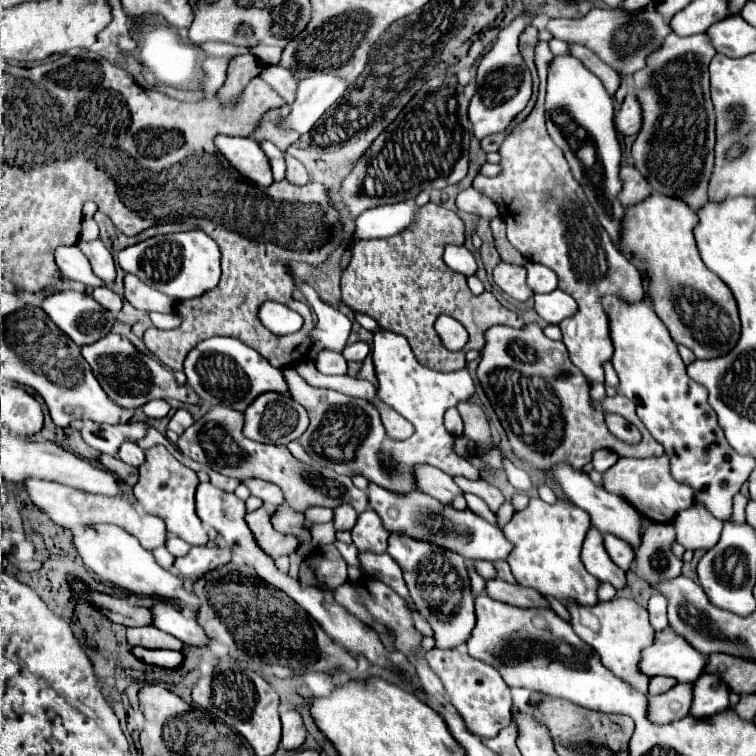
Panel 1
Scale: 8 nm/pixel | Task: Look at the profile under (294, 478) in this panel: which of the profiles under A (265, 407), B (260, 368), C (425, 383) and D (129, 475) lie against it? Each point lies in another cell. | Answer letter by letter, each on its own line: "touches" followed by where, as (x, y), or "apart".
A: touches (255, 439)
B: touches (227, 406)
C: touches (330, 469)
D: apart

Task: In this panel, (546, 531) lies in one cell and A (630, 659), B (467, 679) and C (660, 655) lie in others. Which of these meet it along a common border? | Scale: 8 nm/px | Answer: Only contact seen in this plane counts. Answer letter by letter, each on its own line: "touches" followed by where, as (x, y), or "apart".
A: touches (581, 605)
B: apart
C: apart

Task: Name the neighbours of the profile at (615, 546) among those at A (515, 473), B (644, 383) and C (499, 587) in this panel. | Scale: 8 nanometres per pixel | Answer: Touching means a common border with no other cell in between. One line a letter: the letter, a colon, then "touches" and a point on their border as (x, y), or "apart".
A: apart
B: apart
C: apart

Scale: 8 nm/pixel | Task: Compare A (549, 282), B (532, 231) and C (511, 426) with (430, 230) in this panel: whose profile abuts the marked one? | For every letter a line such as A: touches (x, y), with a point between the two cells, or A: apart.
A: apart
B: apart
C: touches (495, 325)

